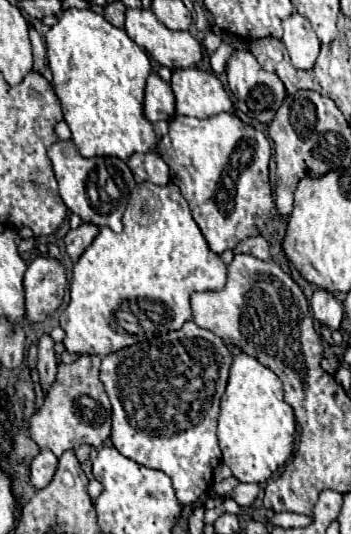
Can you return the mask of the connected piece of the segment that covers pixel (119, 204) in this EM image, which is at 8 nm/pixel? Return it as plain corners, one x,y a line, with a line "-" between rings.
57,141
47,149
47,155
53,163
53,171
59,183
59,195
63,203
83,219
83,223
91,223
97,227
111,227
113,231
121,231
123,211
129,201
129,193
135,187
131,169
119,157
91,157
85,159
79,155
79,149
73,141

